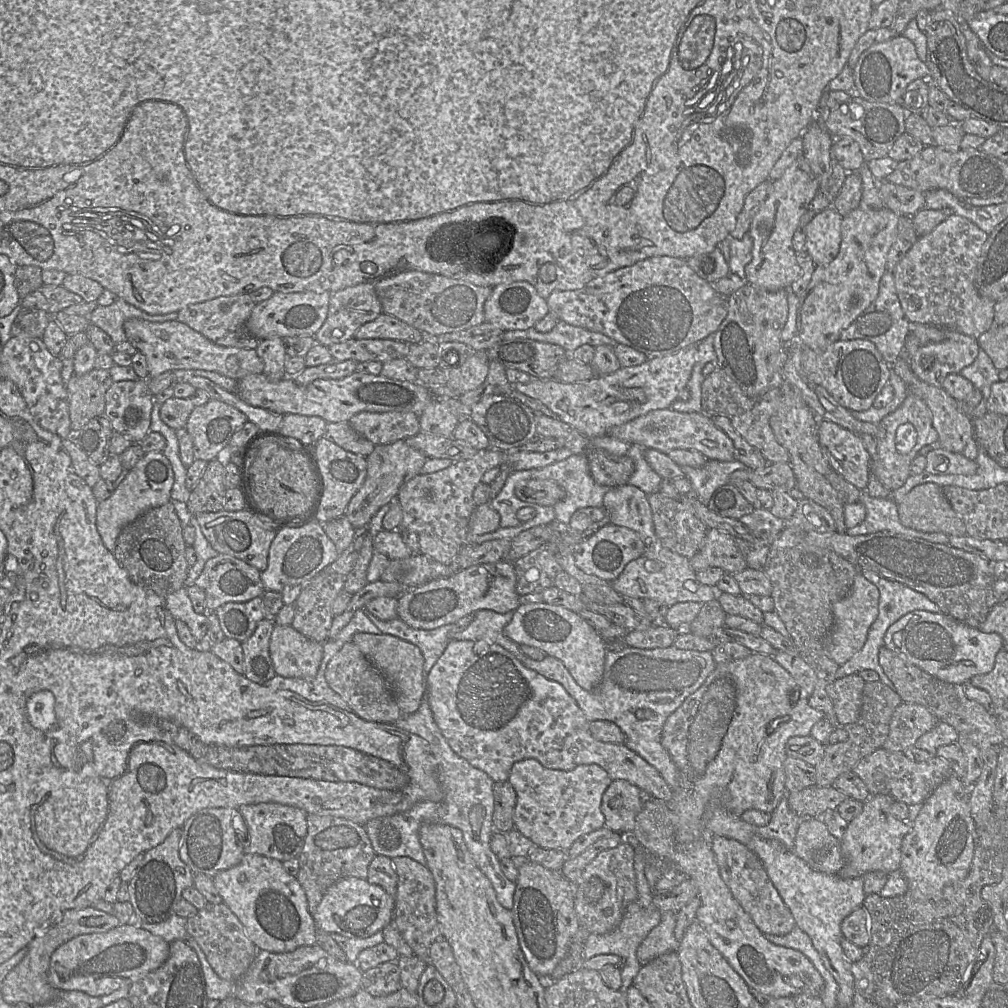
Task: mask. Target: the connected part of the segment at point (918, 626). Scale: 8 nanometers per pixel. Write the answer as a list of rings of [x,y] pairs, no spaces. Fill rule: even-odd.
[[[914,610],[899,618],[889,626],[884,635],[884,645],[918,666],[928,674],[948,683],[965,684],[975,675],[991,672],[995,658],[1002,648],[1002,637],[994,632],[985,633],[979,628],[971,627],[942,612],[932,613],[926,610]]]

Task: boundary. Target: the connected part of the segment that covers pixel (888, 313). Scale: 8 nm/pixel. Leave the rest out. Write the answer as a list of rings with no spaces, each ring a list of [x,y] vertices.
[[[886,270],[881,277],[876,299],[841,332],[839,340],[869,340],[876,346],[883,359],[891,365],[903,356],[904,344],[909,331],[910,322],[901,308],[893,272]]]

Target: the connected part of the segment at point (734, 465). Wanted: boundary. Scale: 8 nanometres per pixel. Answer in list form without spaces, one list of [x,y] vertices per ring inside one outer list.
[[[707,460],[698,468],[680,466],[692,485],[692,492],[697,499],[707,506],[715,490],[727,483],[730,483],[730,475],[736,470],[747,469],[748,467],[739,460],[718,461]]]

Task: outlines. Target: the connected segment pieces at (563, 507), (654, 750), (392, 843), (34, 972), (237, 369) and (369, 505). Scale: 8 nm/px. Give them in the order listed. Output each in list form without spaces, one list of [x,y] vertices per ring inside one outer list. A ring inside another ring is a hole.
[[[572,454],[570,457],[547,465],[542,468],[529,469],[529,470],[512,470],[510,475],[508,476],[505,485],[502,490],[496,496],[496,499],[501,501],[508,500],[517,500],[517,496],[515,495],[515,487],[516,485],[525,480],[530,479],[551,479],[554,480],[557,484],[559,484],[566,492],[566,496],[564,499],[558,501],[553,507],[552,506],[540,506],[537,504],[533,504],[531,506],[536,510],[536,515],[529,521],[523,522],[521,525],[516,527],[507,527],[495,530],[494,532],[475,535],[473,533],[468,533],[467,543],[480,544],[485,541],[494,540],[494,539],[510,539],[512,540],[521,532],[531,529],[533,527],[547,525],[557,519],[565,525],[568,525],[570,519],[574,512],[580,508],[585,507],[602,507],[603,506],[603,498],[606,492],[611,488],[608,486],[603,486],[598,484],[593,477],[591,476],[588,459],[585,454]]]
[[[478,610],[473,613],[473,620],[469,626],[456,633],[454,639],[474,642],[484,640],[490,644],[498,644],[511,652],[527,668],[561,684],[590,722],[602,720],[616,724],[625,735],[624,744],[656,768],[671,789],[676,787],[678,769],[662,745],[663,727],[666,719],[688,696],[701,687],[715,669],[716,664],[711,651],[684,650],[674,645],[654,649],[627,646],[621,651],[607,650],[603,678],[595,689],[587,691],[578,685],[557,658],[547,655],[542,660],[534,660],[520,651],[519,645],[504,634],[504,628],[511,622],[513,614],[514,612],[500,614],[491,610]],[[640,709],[652,710],[655,718],[638,719],[636,712]]]
[[[427,686],[426,695],[423,696],[419,708],[414,713],[401,717],[394,725],[420,736],[429,744],[438,765],[443,800],[440,803],[420,801],[404,812],[375,818],[367,822],[364,829],[373,850],[376,854],[387,856],[390,859],[404,856],[426,865],[419,840],[421,825],[434,823],[458,828],[463,834],[463,839],[474,862],[491,882],[498,902],[504,908],[512,910],[516,882],[505,877],[500,867],[500,860],[490,846],[491,836],[495,831],[492,821],[494,809],[493,785],[495,782],[484,771],[472,766],[452,750],[434,721],[427,699]]]
[[[92,907],[70,909],[58,915],[47,927],[42,929],[29,943],[28,952],[22,961],[6,976],[1,986],[5,1002],[12,1006],[18,1003],[44,1005],[56,1001],[62,992],[53,987],[48,980],[48,970],[53,952],[72,938],[91,933],[104,933],[119,926],[119,920],[112,914]]]
[[[131,318],[124,322],[123,329],[127,341],[146,357],[149,378],[155,378],[167,371],[194,369],[217,372],[239,381],[249,374],[261,374],[264,371],[264,363],[255,348],[216,345],[178,320],[150,322]]]
[[[405,440],[375,445],[366,458],[367,474],[365,481],[348,504],[345,515],[357,531],[368,531],[373,515],[384,505],[396,501],[400,488],[410,479],[421,473],[426,455],[409,446]]]

